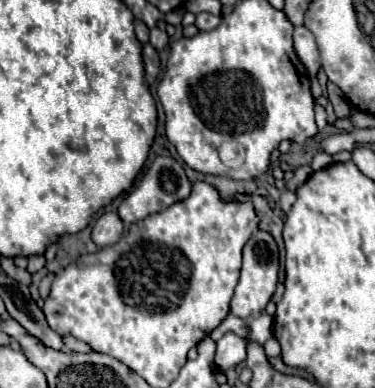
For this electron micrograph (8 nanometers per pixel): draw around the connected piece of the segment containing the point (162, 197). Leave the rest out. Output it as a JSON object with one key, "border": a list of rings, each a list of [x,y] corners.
{"border":[[[155,157],[153,165],[145,171],[145,175],[141,177],[141,181],[125,195],[125,199],[121,201],[117,215],[121,217],[121,221],[125,223],[133,223],[139,219],[145,219],[151,213],[159,213],[163,209],[167,209],[169,205],[173,205],[179,199],[185,199],[191,191],[191,183],[183,171],[183,167],[173,159],[173,157]]]}

